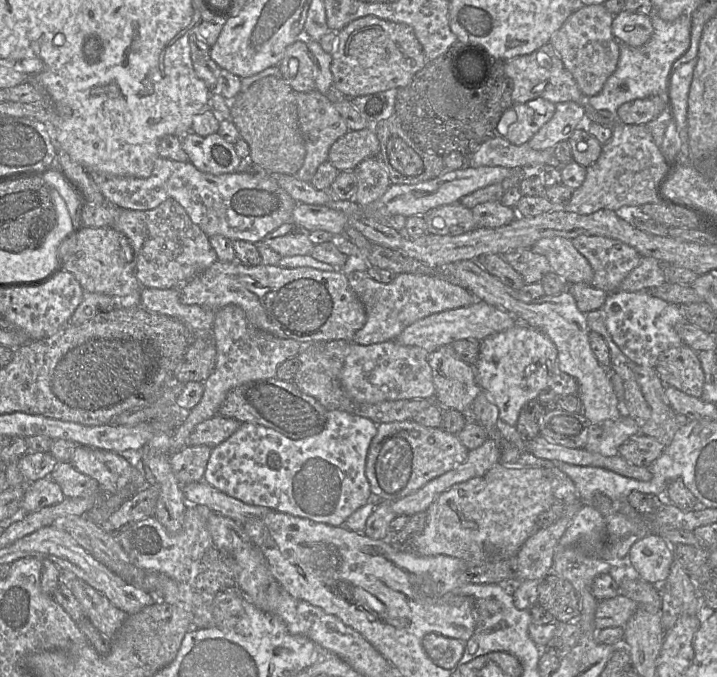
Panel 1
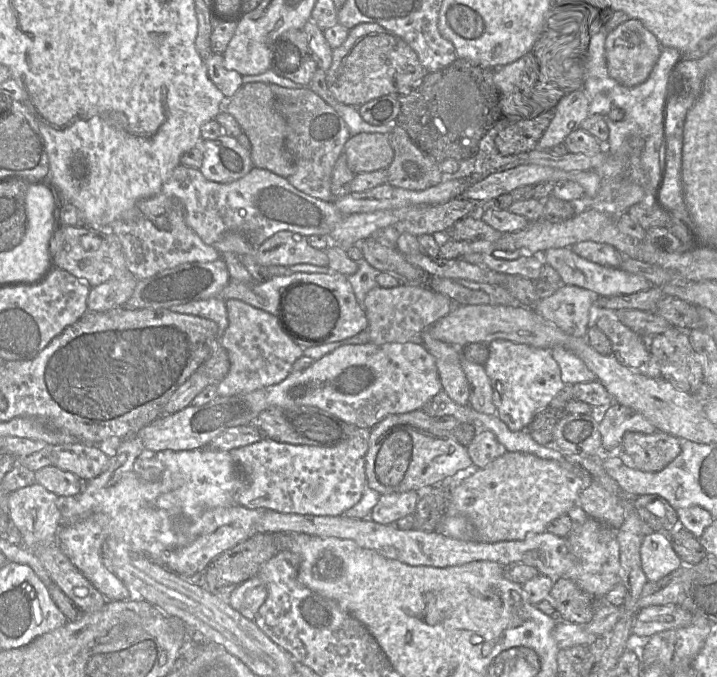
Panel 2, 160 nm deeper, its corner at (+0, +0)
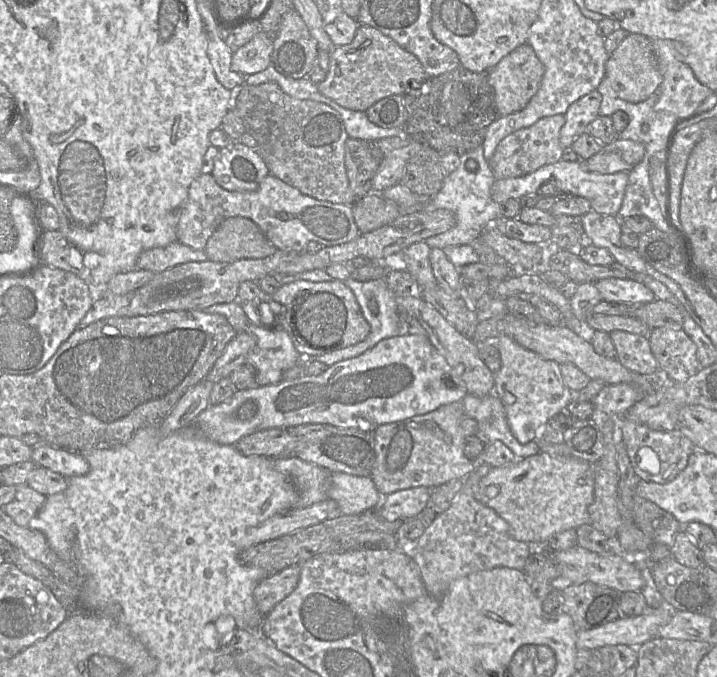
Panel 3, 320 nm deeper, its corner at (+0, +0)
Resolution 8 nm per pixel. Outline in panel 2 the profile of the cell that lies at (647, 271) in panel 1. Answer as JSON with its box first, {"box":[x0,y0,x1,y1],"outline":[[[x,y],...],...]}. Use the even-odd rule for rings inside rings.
{"box":[543,248,653,297],"outline":[[[552,248],[543,254],[546,265],[552,266],[561,276],[564,285],[578,286],[595,293],[597,297],[629,295],[649,290],[653,285],[646,278],[621,268],[602,266],[577,255],[572,248]]]}

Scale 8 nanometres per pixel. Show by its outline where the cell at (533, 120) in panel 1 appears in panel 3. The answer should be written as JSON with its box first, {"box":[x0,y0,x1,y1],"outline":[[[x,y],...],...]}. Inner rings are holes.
{"box":[489,115,565,179],"outline":[[[554,115],[540,119],[528,128],[520,129],[505,137],[497,146],[489,161],[495,179],[518,178],[535,172],[539,168],[562,160],[563,148],[560,144],[560,131],[565,124],[564,115]]]}

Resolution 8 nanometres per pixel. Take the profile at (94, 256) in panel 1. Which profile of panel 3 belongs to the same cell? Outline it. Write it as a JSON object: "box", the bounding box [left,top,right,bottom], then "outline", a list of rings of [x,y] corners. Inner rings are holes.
{"box":[38,230,84,275],"outline":[[[59,230],[45,231],[38,246],[44,265],[80,275],[84,252],[74,246]]]}

